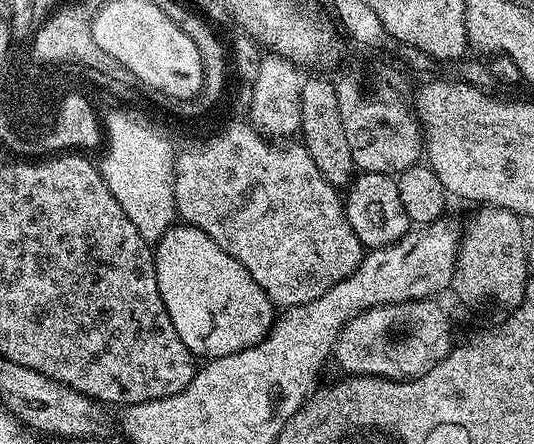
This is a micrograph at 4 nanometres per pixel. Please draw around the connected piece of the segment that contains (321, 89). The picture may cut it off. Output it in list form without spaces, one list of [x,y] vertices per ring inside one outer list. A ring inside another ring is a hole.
[[[306,76],[301,82],[303,87],[303,115],[301,116],[300,140],[306,151],[315,159],[315,167],[334,187],[345,187],[355,176],[355,166],[351,147],[347,143],[347,131],[343,131],[343,115],[339,111],[337,86],[325,77]]]

